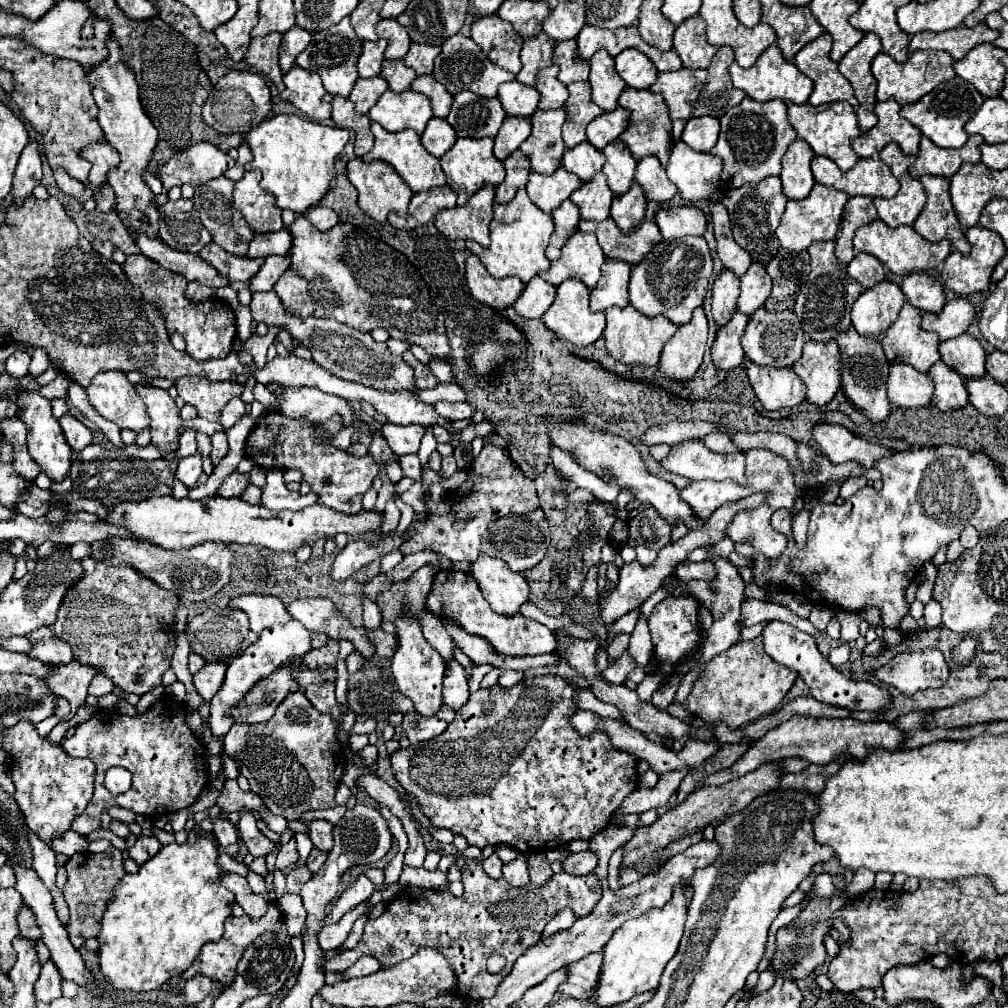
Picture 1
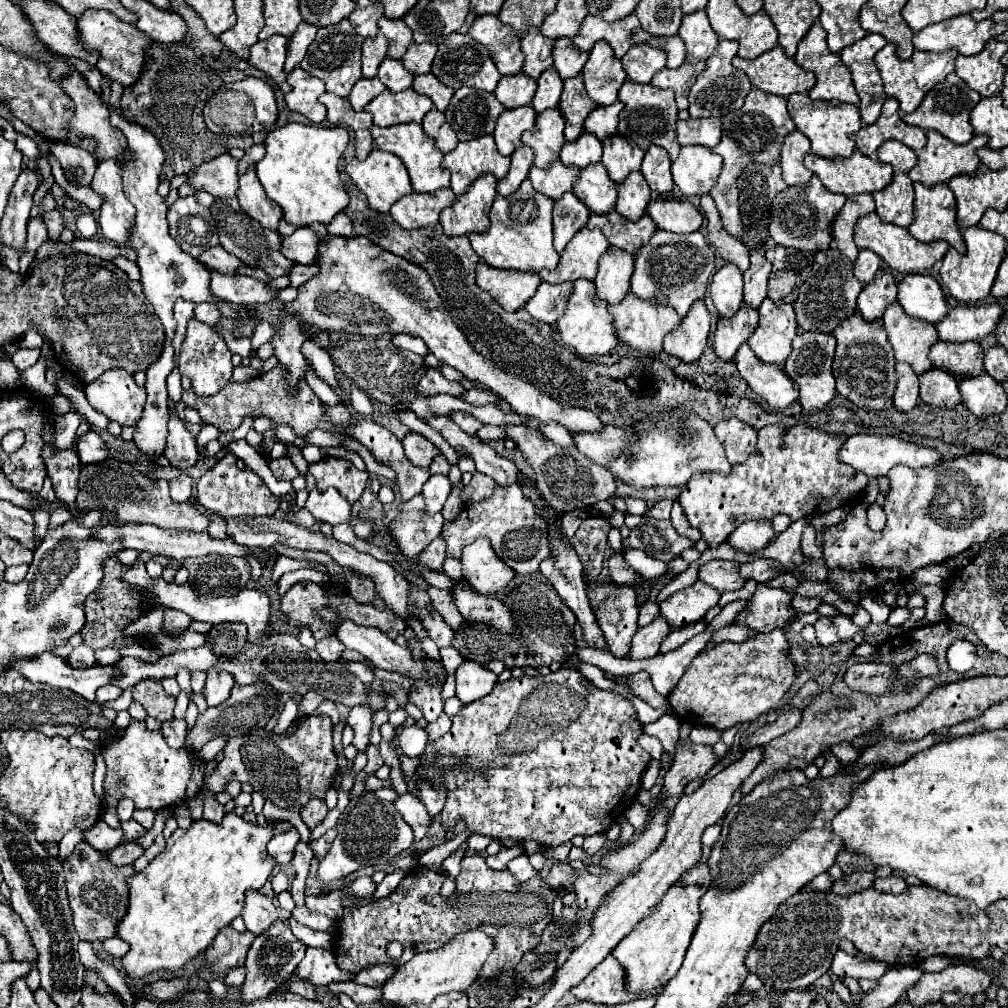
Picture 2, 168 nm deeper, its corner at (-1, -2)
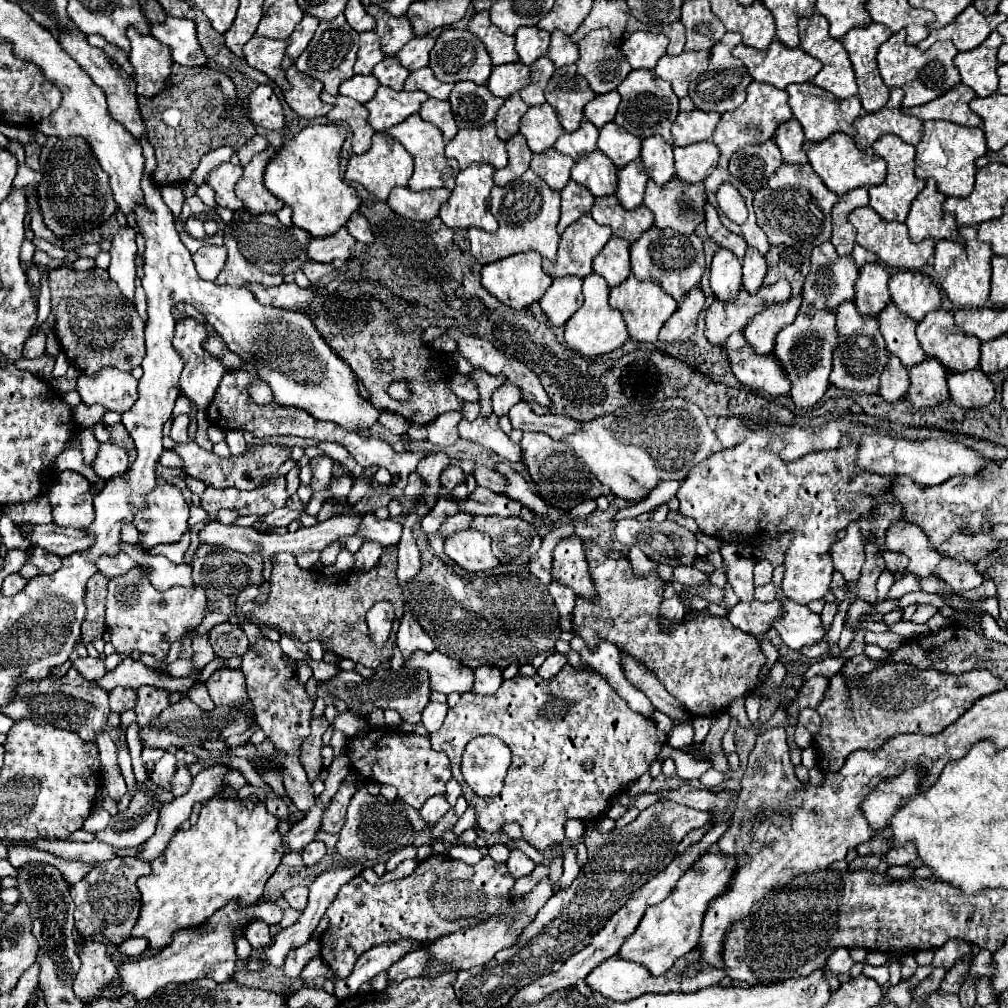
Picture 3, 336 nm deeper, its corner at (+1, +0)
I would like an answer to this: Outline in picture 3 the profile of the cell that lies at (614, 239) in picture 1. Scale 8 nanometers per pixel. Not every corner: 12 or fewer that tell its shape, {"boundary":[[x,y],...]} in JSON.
{"boundary":[[616,196],[596,198],[590,216],[614,236],[636,242],[654,214],[624,210]]}

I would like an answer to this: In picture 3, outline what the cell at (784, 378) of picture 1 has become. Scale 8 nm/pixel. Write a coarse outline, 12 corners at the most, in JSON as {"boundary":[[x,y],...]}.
{"boundary":[[742,332],[724,344],[736,378],[788,396],[792,382],[774,356],[758,356]]}

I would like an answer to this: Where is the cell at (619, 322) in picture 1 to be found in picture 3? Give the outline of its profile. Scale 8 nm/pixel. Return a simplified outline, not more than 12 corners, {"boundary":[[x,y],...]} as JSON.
{"boundary":[[628,276],[610,292],[630,336],[656,342],[678,302]]}

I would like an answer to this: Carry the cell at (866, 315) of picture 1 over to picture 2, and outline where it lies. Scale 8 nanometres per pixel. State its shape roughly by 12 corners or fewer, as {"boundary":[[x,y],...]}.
{"boundary":[[878,270],[858,296],[866,322],[896,302],[896,280]]}

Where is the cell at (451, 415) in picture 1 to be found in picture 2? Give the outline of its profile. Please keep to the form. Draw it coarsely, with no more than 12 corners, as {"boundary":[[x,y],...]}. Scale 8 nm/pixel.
{"boundary":[[454,412],[450,418],[470,436],[482,428],[466,412]]}

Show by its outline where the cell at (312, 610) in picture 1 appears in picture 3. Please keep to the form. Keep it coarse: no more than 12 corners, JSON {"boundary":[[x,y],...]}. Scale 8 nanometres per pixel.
{"boundary":[[412,652],[408,670],[426,670],[430,690],[464,694],[472,690],[472,670],[454,658]]}

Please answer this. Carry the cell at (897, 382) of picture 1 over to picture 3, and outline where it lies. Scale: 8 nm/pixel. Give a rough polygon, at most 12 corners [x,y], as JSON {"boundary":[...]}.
{"boundary":[[890,354],[880,396],[898,402],[908,392],[908,370]]}

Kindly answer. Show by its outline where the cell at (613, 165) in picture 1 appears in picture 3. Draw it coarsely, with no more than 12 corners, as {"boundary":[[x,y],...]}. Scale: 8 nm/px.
{"boundary":[[608,122],[598,150],[618,170],[640,156],[640,138]]}

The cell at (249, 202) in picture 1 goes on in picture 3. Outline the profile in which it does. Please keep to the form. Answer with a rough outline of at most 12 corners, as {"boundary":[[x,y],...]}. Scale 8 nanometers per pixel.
{"boundary":[[272,148],[256,154],[236,182],[248,214],[276,214],[284,206],[262,182]]}

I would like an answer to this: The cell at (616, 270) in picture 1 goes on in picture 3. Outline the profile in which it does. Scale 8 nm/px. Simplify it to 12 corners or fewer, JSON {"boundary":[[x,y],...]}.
{"boundary":[[612,236],[594,258],[610,288],[630,276],[630,244]]}

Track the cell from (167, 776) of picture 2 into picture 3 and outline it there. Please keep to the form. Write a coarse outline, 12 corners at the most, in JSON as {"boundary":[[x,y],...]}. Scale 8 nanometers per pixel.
{"boundary":[[168,754],[154,766],[150,780],[162,790],[172,792],[176,758]]}

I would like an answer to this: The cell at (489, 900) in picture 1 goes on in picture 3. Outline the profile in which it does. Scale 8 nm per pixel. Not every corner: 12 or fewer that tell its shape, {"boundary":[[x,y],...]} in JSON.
{"boundary":[[434,854],[326,910],[320,954],[346,978],[372,946],[444,934],[518,898],[506,864]]}

